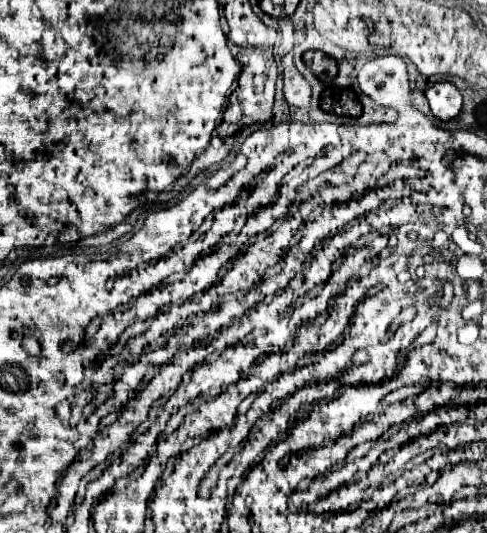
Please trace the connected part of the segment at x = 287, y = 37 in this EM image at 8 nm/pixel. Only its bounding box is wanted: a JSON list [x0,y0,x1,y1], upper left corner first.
[278,18,296,64]

